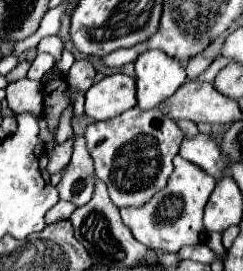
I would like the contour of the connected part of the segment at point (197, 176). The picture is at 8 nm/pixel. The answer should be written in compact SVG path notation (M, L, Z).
M176 155L174 173L170 175L166 189L158 191L158 195L154 195L154 199L150 199L146 207L138 207L138 209L126 207L126 209L120 209L120 215L124 217L124 225L132 231L132 235L140 243L144 243L146 247L176 253L182 245L196 245L206 241L202 211L214 185L216 185L216 179L212 175L206 175L206 171L202 171L198 165Z

